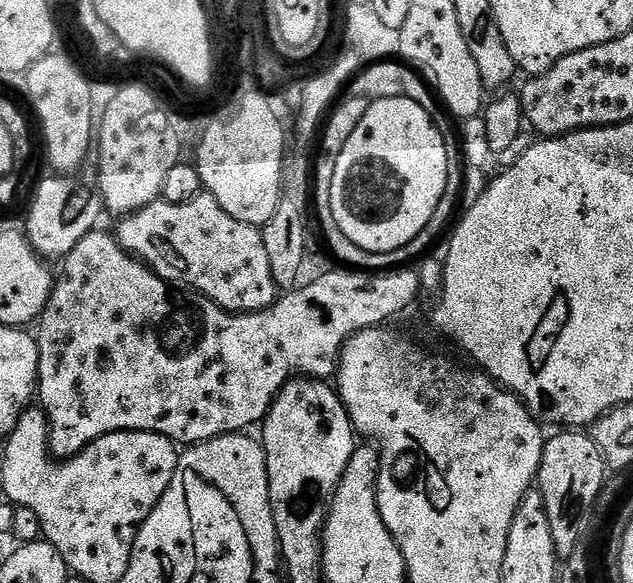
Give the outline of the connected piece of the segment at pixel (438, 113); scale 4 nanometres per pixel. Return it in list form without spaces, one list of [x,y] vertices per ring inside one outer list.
[[[427,83],[420,86],[420,99],[416,103],[422,105],[422,109],[426,109],[426,113],[434,121],[434,125],[438,129],[438,133],[442,133],[442,141],[446,141],[446,157],[448,158],[448,176],[446,177],[446,193],[442,193],[442,201],[438,201],[438,209],[434,209],[434,217],[430,217],[430,225],[426,225],[426,229],[422,229],[422,233],[418,233],[418,237],[414,237],[414,241],[410,241],[408,251],[400,249],[400,255],[395,255],[393,251],[390,253],[380,253],[380,259],[372,259],[372,253],[369,251],[364,255],[360,255],[360,247],[354,245],[354,241],[344,243],[344,234],[342,229],[338,229],[338,225],[334,221],[334,217],[330,213],[324,213],[320,223],[324,226],[324,239],[328,242],[328,247],[341,259],[341,264],[351,265],[356,269],[367,269],[369,271],[379,271],[381,269],[392,269],[397,265],[408,265],[415,260],[418,255],[422,254],[432,242],[440,235],[440,230],[448,223],[448,218],[452,215],[452,210],[456,207],[456,198],[460,195],[460,186],[464,183],[464,171],[462,166],[462,143],[458,138],[457,128],[454,126],[453,120],[447,111],[438,102],[435,94],[430,90]]]

